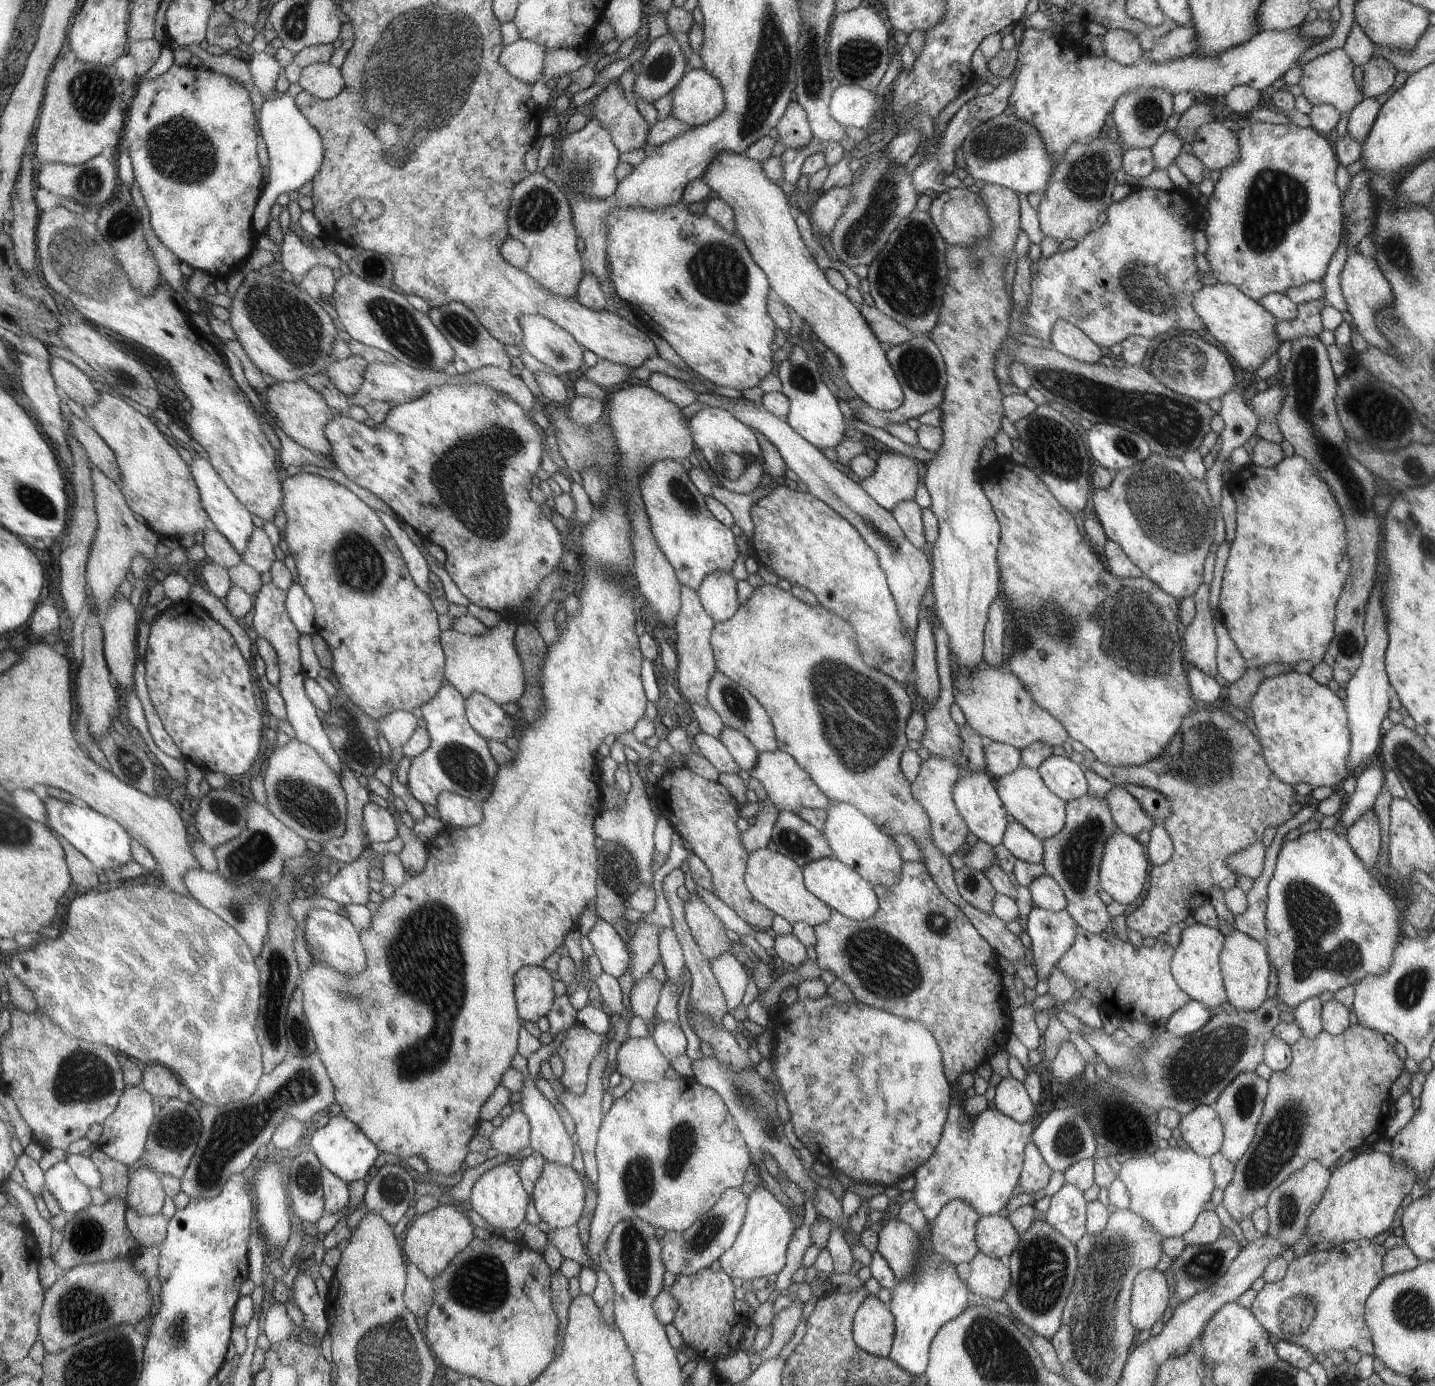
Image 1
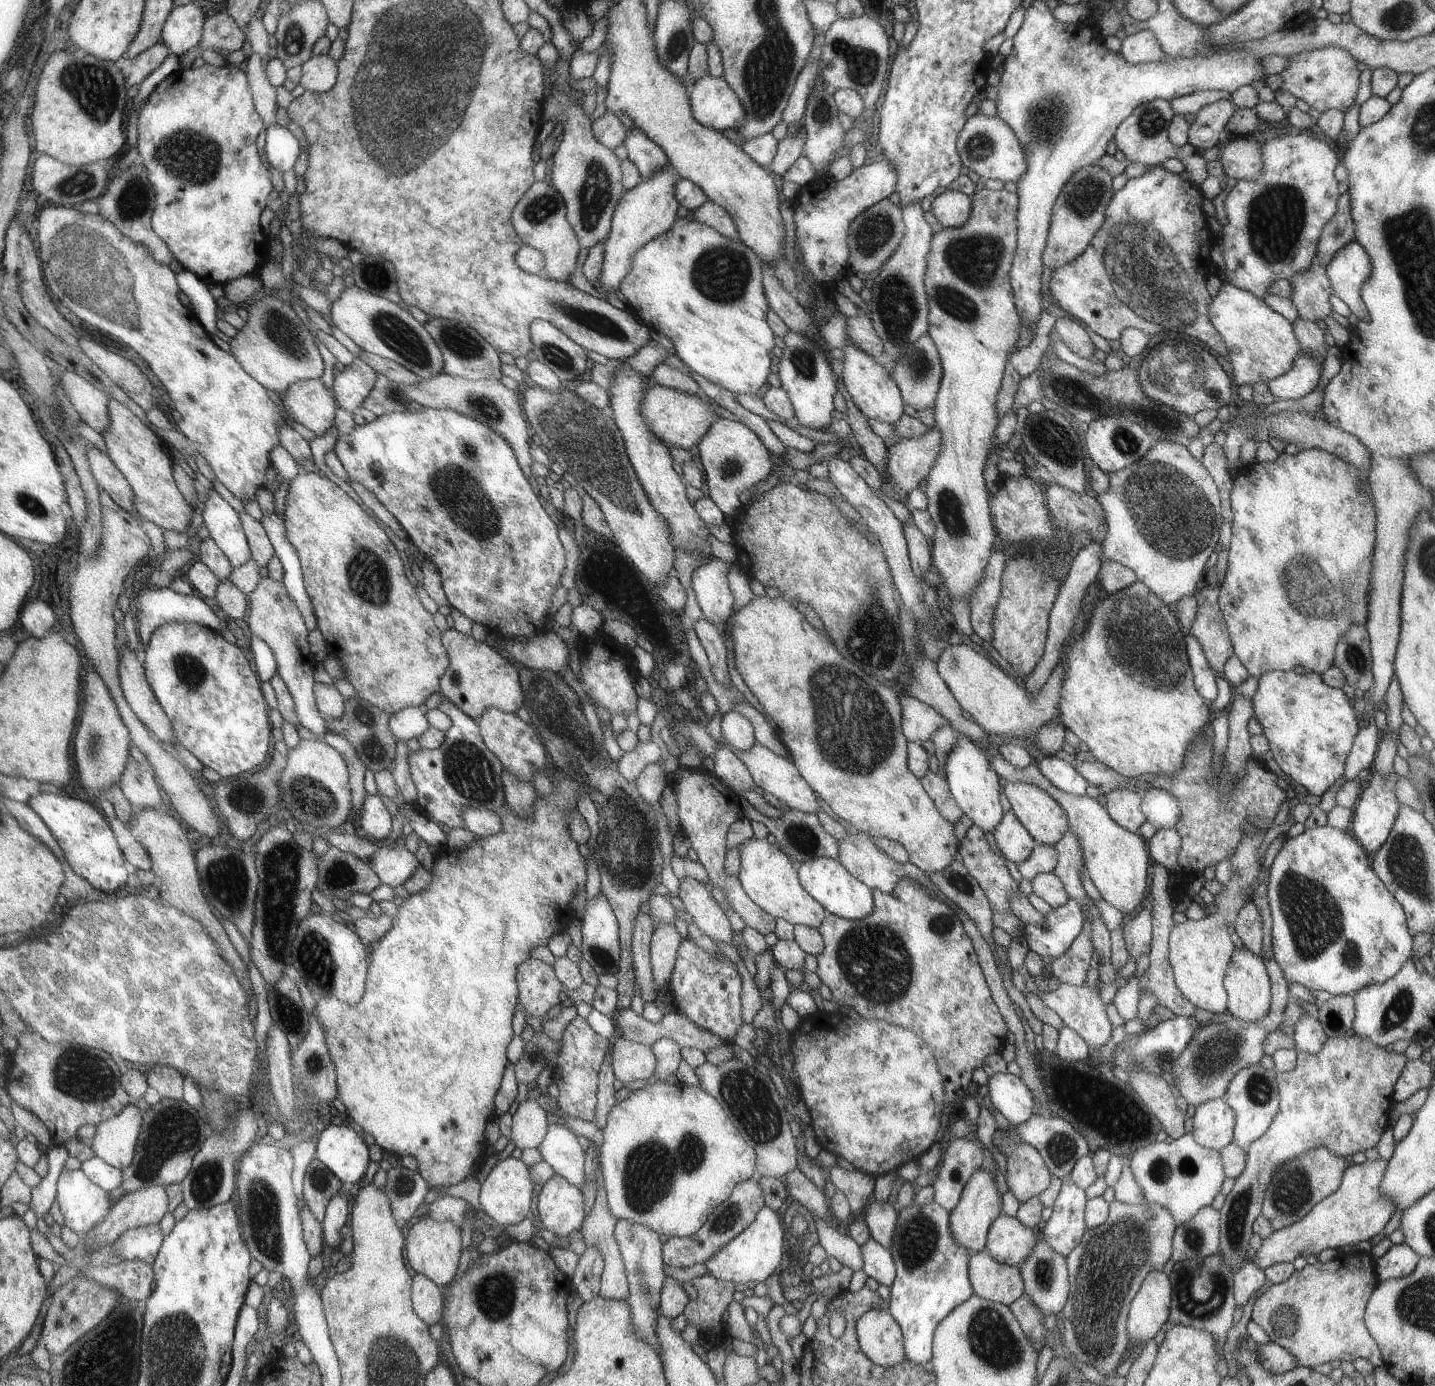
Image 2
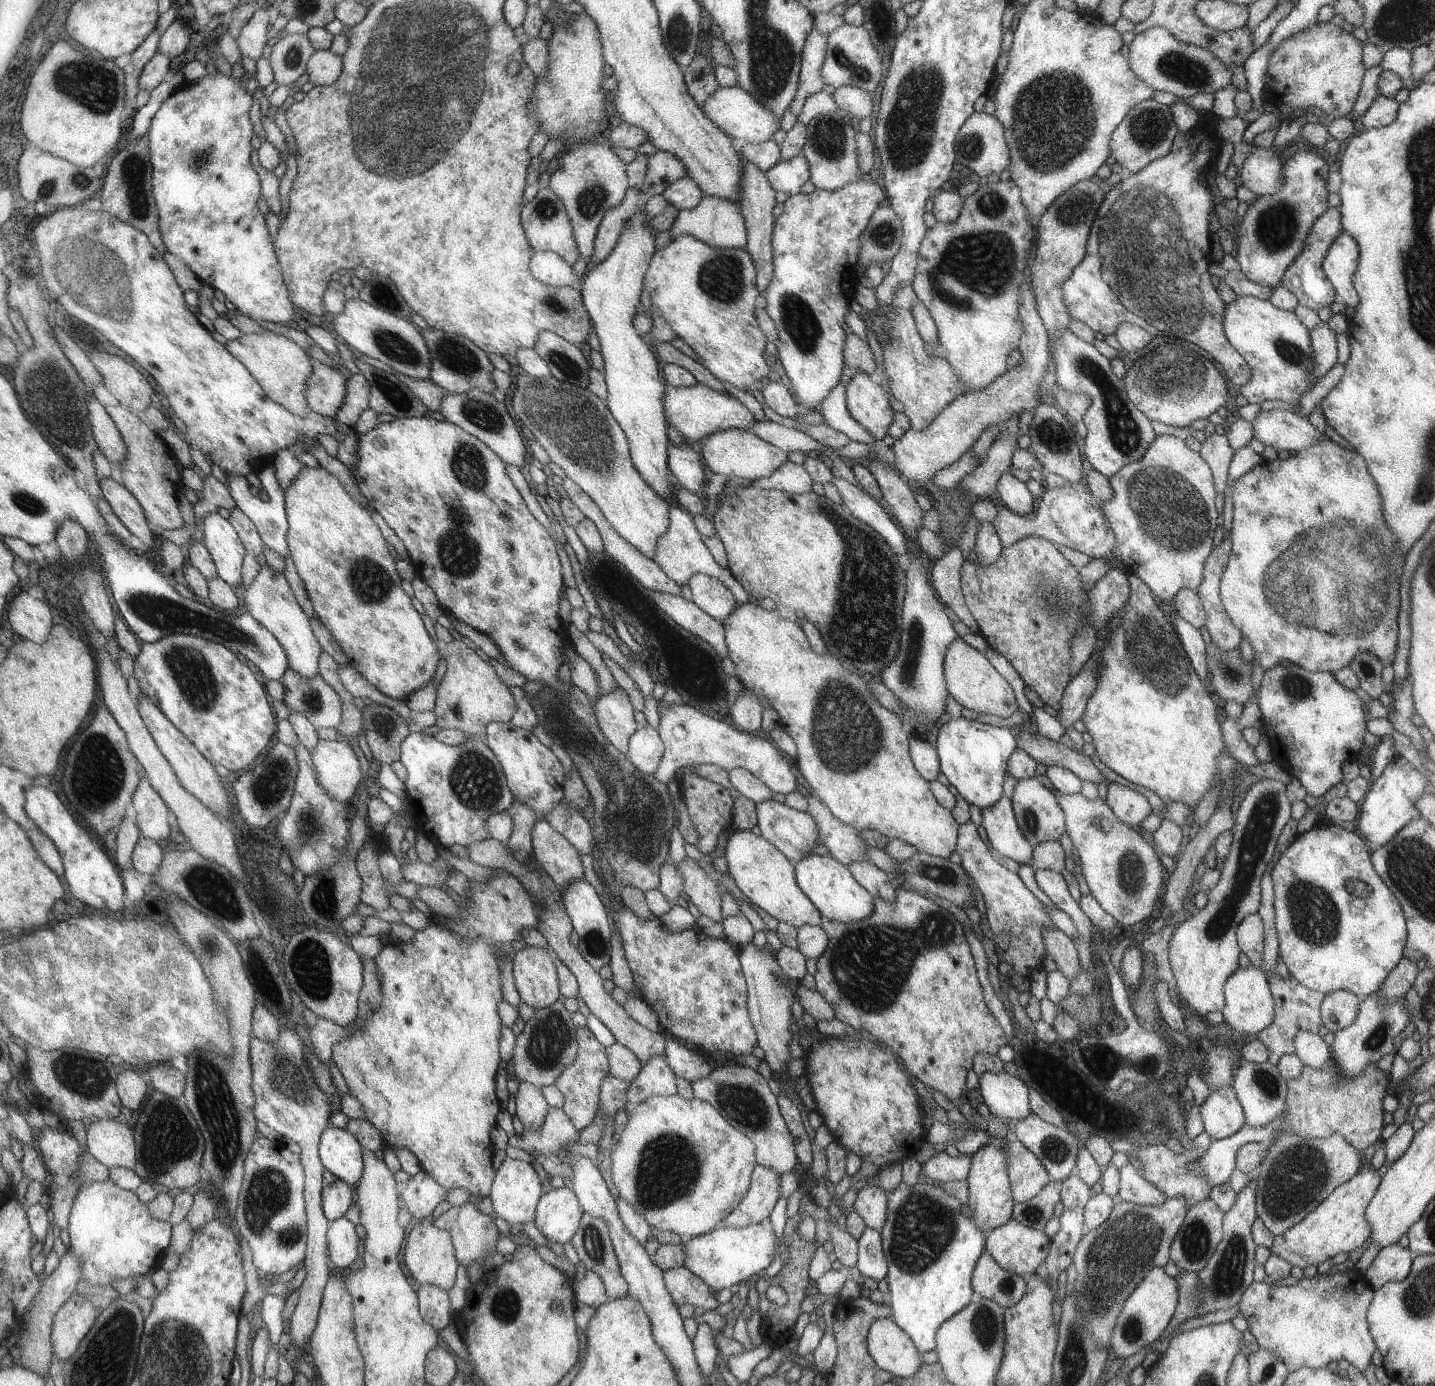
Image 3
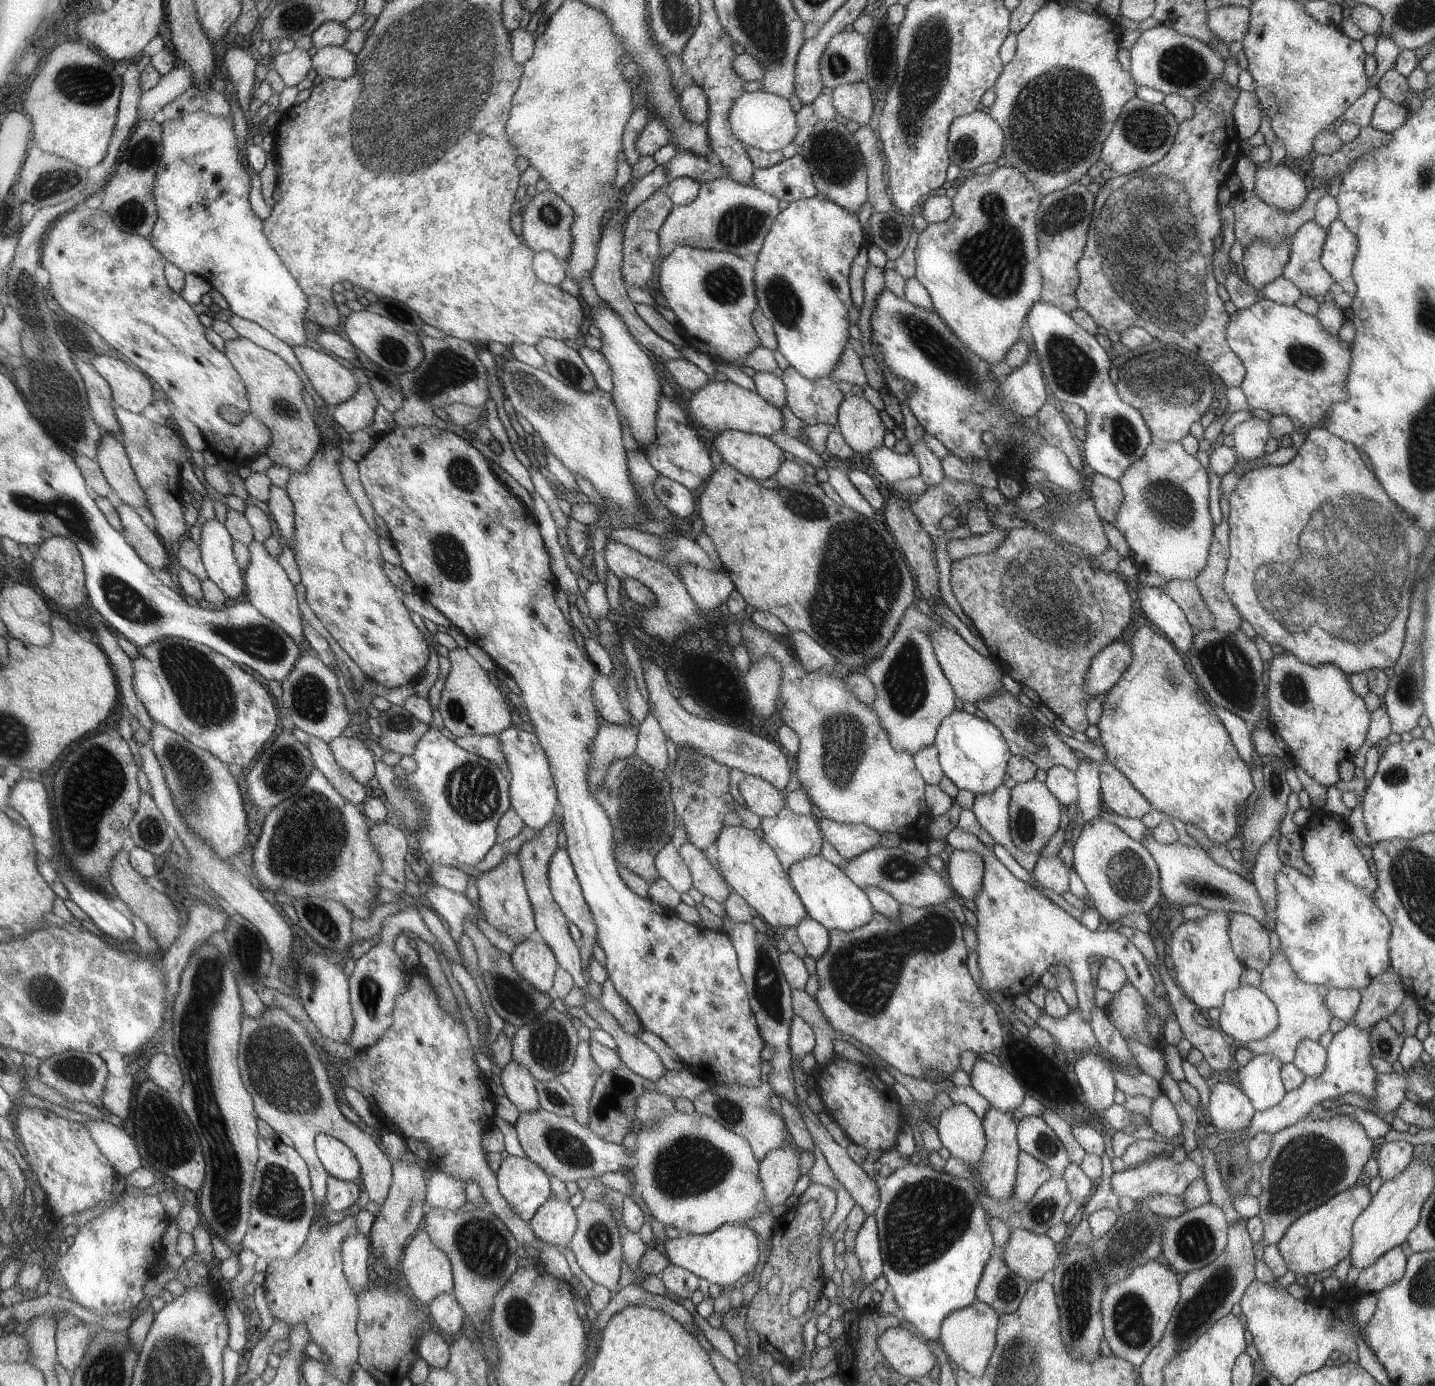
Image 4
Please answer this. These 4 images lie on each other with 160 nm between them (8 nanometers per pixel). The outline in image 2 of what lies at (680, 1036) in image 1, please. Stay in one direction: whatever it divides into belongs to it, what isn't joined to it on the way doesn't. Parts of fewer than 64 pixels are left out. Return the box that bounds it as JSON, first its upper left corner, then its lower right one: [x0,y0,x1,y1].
[651,1038,682,1083]

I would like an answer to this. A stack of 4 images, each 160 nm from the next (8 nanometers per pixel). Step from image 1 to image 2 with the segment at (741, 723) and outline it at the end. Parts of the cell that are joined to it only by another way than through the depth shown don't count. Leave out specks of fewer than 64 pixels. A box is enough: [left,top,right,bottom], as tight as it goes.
[693,619,789,756]

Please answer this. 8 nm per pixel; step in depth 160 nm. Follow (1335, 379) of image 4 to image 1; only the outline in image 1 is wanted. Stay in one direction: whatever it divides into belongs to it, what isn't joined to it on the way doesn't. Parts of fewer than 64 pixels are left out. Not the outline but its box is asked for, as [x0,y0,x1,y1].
[1191,283,1281,372]

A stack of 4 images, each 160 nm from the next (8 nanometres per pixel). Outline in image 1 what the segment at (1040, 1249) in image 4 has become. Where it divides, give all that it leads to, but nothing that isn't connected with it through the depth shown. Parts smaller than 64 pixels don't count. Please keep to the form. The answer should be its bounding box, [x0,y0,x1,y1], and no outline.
[974,1215,1019,1257]

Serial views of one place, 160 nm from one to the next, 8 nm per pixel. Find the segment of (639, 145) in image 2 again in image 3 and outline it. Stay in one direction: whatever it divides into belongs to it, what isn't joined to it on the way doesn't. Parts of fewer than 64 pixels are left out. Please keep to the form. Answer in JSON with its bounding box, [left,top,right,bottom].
[641,151,686,198]

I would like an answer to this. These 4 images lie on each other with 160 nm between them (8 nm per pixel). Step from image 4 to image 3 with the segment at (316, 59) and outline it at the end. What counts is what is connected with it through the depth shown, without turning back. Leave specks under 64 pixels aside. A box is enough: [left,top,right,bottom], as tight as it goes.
[308,49,344,85]

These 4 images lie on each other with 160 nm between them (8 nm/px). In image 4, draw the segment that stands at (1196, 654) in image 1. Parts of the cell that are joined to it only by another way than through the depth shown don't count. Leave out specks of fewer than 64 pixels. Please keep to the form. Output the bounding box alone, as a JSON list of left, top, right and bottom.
[1193,517,1242,633]

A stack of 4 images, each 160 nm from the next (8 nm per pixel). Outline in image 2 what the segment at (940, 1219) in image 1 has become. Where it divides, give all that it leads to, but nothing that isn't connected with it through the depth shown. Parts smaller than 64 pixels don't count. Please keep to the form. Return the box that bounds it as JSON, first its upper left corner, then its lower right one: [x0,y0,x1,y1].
[947,1170,1002,1254]

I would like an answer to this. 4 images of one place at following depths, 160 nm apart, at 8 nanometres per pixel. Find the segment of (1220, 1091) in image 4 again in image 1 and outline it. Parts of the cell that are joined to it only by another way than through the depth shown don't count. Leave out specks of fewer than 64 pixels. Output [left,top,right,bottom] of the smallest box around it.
[1179,1105,1223,1158]

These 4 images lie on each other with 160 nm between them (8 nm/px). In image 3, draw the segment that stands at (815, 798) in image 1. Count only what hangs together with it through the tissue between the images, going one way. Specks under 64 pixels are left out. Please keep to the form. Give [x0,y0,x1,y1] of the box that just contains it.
[652,703,796,795]

